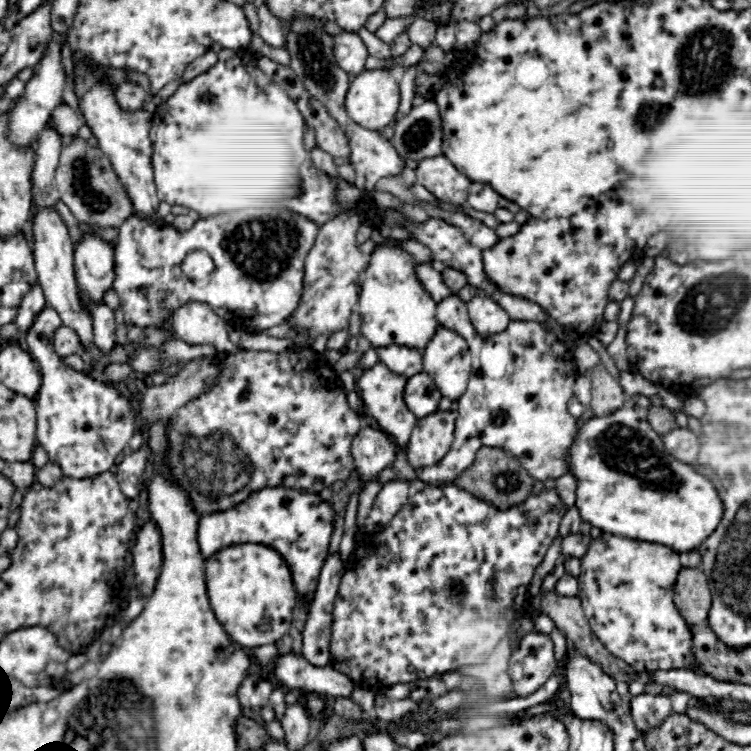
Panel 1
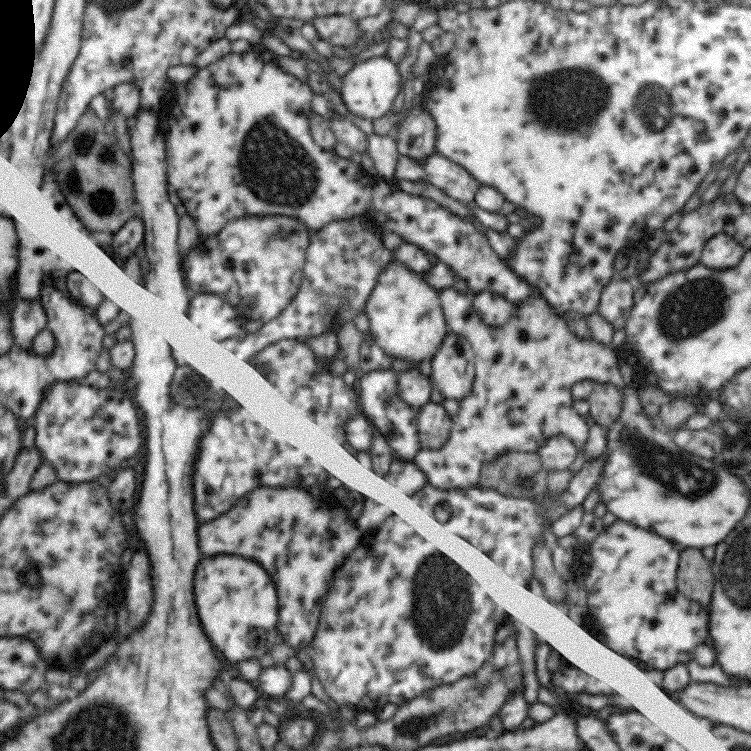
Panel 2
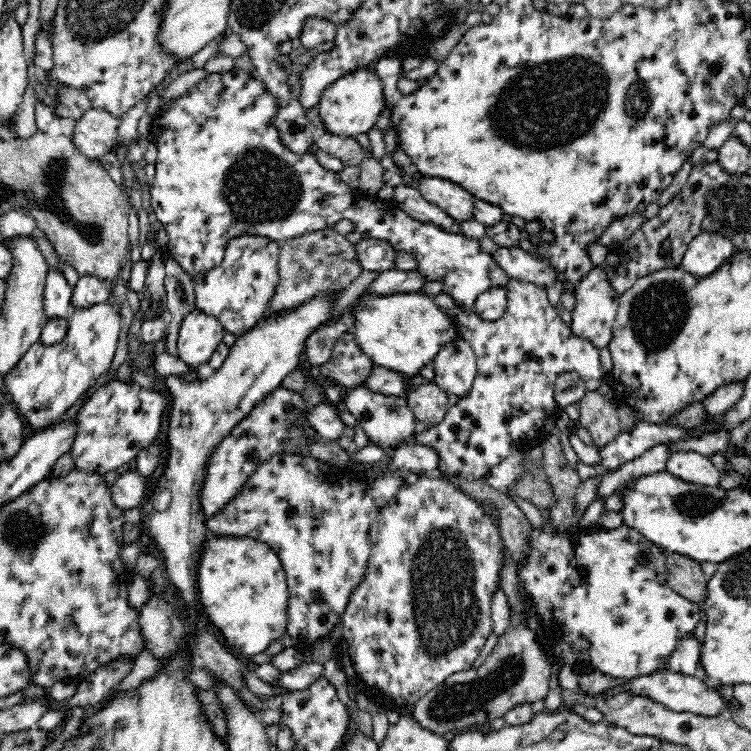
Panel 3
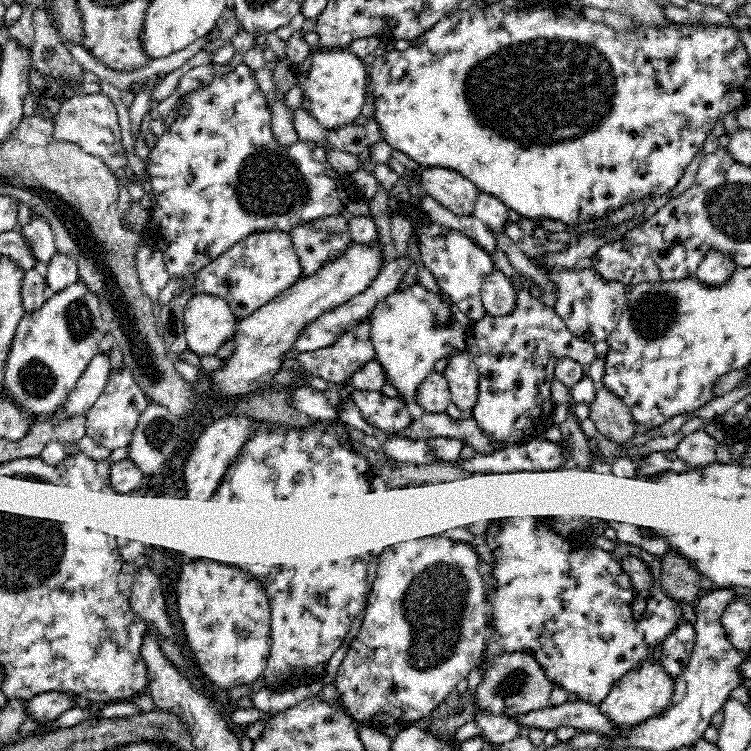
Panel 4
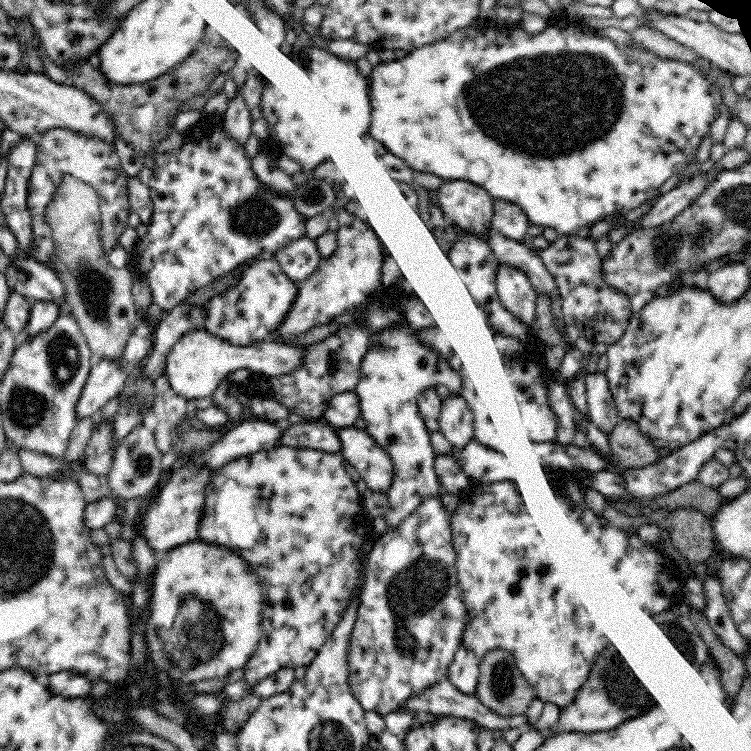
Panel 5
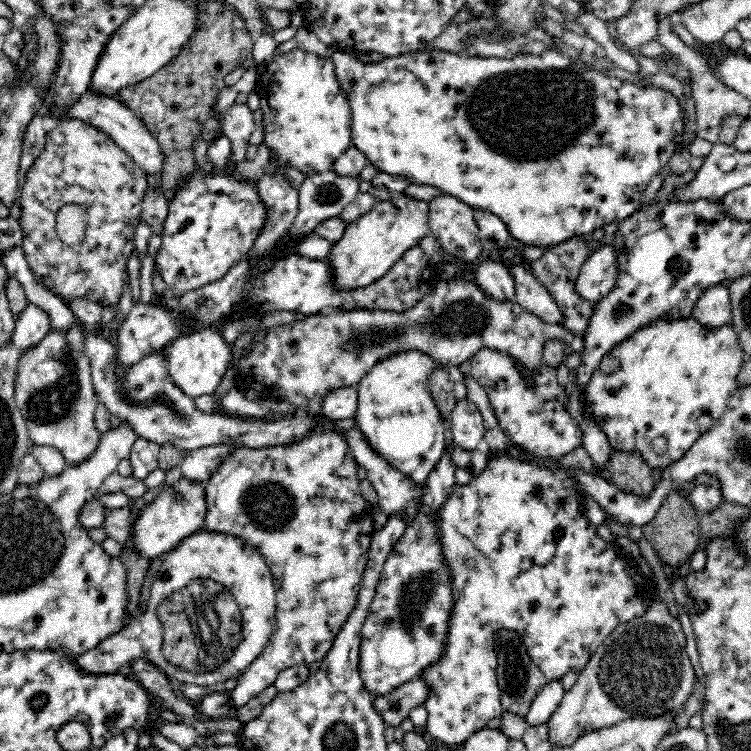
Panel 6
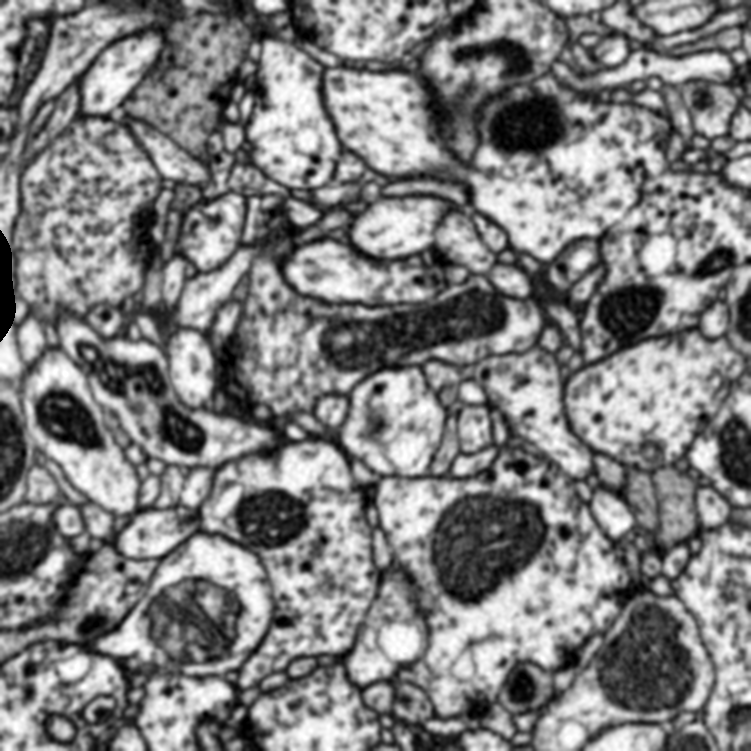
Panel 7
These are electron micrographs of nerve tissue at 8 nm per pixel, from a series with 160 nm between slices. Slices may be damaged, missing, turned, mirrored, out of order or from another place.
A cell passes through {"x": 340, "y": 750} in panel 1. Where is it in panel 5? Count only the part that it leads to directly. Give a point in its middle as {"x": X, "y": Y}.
{"x": 452, "y": 736}

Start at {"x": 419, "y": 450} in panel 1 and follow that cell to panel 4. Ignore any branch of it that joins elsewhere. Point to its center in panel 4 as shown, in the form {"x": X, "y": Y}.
{"x": 435, "y": 396}

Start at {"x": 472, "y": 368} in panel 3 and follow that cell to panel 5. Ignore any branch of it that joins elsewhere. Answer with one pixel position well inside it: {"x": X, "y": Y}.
{"x": 457, "y": 422}

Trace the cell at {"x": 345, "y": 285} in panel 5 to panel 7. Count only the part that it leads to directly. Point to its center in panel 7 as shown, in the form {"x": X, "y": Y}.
{"x": 400, "y": 224}

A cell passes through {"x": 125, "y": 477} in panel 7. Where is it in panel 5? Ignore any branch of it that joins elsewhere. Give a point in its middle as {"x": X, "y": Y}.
{"x": 40, "y": 396}

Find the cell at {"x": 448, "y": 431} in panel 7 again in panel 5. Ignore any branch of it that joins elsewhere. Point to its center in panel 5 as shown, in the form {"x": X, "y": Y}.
{"x": 410, "y": 619}

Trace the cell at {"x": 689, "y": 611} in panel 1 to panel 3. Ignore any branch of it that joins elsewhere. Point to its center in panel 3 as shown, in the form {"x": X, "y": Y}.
{"x": 686, "y": 576}

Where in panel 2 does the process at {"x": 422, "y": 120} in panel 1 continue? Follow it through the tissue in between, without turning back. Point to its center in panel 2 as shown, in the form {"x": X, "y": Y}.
{"x": 416, "y": 137}

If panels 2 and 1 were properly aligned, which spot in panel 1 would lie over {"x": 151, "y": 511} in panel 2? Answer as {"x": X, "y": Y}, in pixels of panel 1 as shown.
{"x": 159, "y": 501}

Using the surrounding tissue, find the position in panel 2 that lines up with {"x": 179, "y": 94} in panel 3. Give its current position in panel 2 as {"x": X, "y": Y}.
{"x": 195, "y": 75}

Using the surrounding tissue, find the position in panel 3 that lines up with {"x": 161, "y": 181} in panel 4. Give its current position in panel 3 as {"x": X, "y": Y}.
{"x": 160, "y": 203}

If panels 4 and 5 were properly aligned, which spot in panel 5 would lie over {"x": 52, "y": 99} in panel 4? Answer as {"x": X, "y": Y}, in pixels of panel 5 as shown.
{"x": 42, "y": 121}

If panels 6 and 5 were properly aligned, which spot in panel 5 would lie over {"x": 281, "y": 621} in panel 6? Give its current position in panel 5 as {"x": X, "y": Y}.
{"x": 272, "y": 627}

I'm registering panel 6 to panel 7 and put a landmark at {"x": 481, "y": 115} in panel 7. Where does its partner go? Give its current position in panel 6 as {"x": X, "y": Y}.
{"x": 481, "y": 102}

